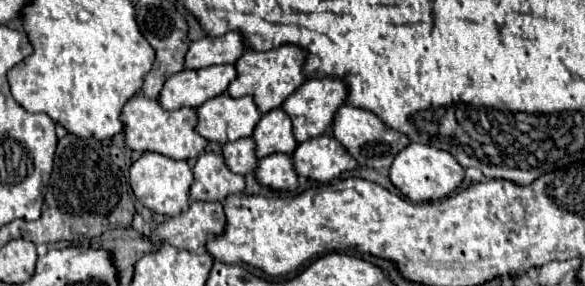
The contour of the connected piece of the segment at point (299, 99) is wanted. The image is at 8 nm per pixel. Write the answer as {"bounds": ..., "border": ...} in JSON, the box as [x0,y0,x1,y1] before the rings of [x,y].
{"bounds":[282,78,348,142],"border":[[[328,78],[328,80],[304,80],[304,84],[300,88],[296,88],[296,92],[292,92],[282,108],[284,112],[290,116],[292,120],[292,134],[298,142],[304,142],[308,138],[320,136],[324,134],[326,128],[330,128],[332,118],[336,114],[336,110],[346,102],[348,90],[346,84],[340,84],[338,78]]]}

